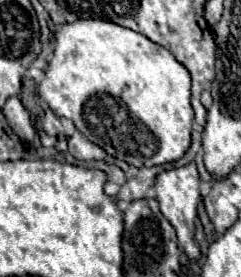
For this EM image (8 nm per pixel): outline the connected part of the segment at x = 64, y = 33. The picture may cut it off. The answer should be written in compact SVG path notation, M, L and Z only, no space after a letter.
M78 20L56 32L54 58L48 64L46 78L38 86L38 94L56 116L70 118L90 142L136 168L176 162L192 144L194 110L190 104L190 72L170 50L108 20Z

